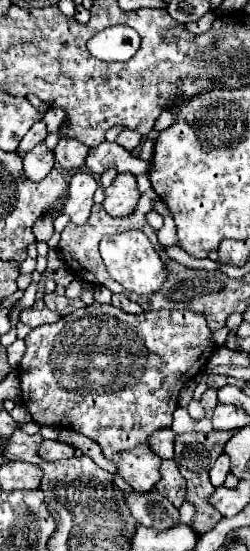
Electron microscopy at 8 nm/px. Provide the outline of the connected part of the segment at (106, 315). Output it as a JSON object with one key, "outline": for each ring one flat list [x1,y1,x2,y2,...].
{"outline":[[91,304,91,306,85,306,81,310,75,310,67,316,63,316,57,324,45,324,45,326,39,326,39,328,33,328,31,334,25,336,25,344,27,344,27,352,19,364,19,380,21,380,21,398,23,398,23,404,25,408,29,410,31,418,41,424,41,426,55,426,55,428,71,428,75,432,81,432,83,436,95,440,105,458,113,460,119,468,119,476,137,492,149,492,153,490,153,486,157,484,157,478,161,478,159,474,159,466,161,466,161,460,157,458,157,454,149,452,149,446,147,446,147,436,157,432,157,430,163,430,163,428,171,428,171,422,173,422,173,412,177,408,177,398,179,398,179,392,181,388,191,380,195,378,201,370,205,370,205,362,209,360,213,348,217,346,213,342,213,334,211,330,207,328,207,322,205,322,205,316,199,314,199,312,191,312,191,310,149,310,149,312,141,312,137,316,133,314,125,314,123,310,117,310,113,306,107,306,107,304]]}

